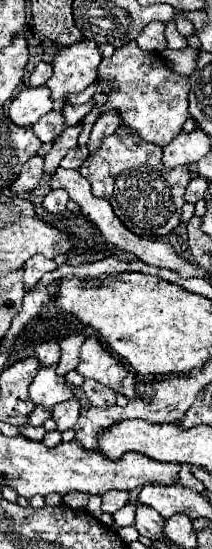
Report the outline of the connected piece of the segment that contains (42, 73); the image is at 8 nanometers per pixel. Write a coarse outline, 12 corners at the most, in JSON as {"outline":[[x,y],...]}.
{"outline":[[39,62],[29,76],[29,86],[43,86],[53,66]]}

